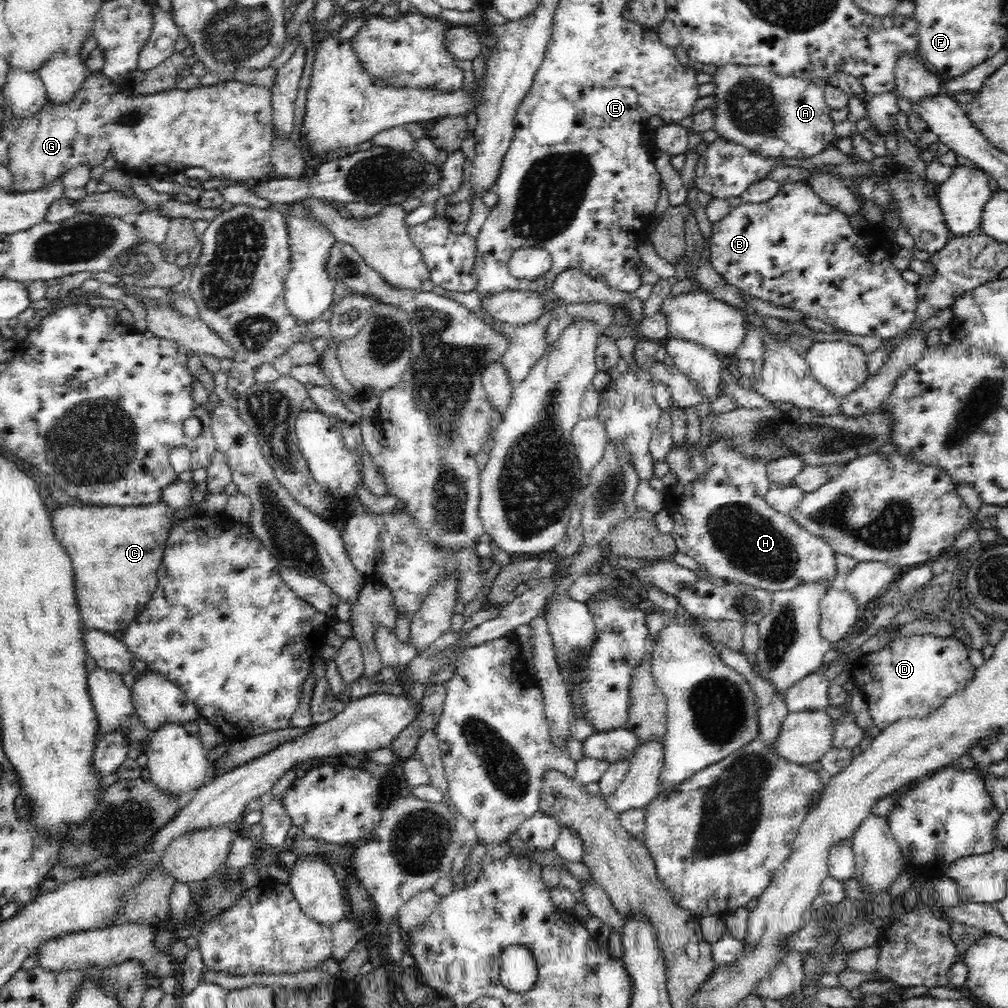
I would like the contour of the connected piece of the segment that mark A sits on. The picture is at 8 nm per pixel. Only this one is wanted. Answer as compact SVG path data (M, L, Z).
M725 63L720 66L712 76L711 82L716 84L713 130L721 141L742 145L750 153L764 157L765 160L784 162L788 158L804 160L822 154L824 150L833 148L834 142L839 139L839 135L834 133L835 120L830 117L831 107L824 101L824 87L817 83L792 75L779 75L771 68L762 65L742 66L739 63Z

